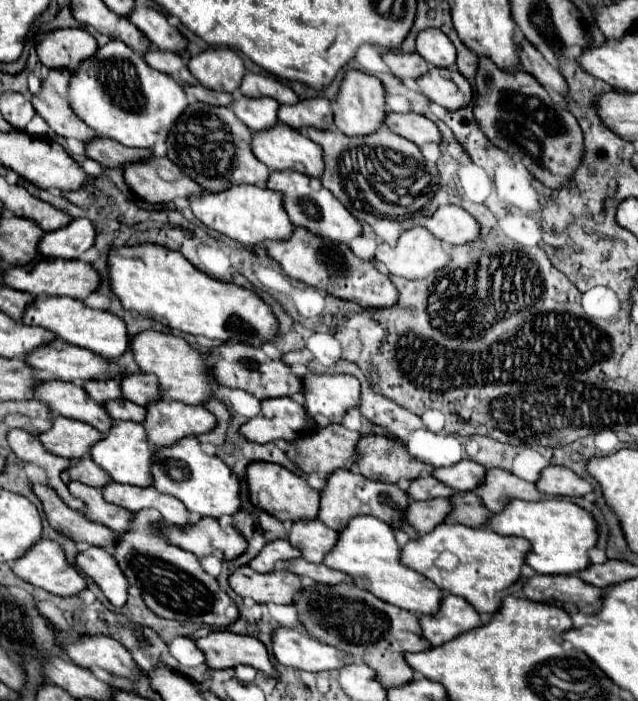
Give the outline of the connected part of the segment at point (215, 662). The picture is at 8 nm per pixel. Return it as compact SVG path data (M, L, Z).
M215 631L195 641L207 657L211 669L233 669L237 665L249 665L271 679L279 679L279 671L271 665L265 645L249 635L237 635L231 631Z

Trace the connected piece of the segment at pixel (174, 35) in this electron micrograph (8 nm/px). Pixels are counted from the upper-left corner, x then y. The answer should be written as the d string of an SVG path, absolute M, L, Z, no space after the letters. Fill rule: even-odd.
M135 7L127 19L159 49L179 53L187 47L187 39L175 27L171 27L167 23L167 17L157 9Z

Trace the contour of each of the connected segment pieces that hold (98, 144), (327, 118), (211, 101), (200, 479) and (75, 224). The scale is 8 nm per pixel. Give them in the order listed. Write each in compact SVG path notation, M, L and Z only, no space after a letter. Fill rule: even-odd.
M95 137L85 143L85 155L103 167L123 167L125 163L139 161L151 155L151 151L131 151L131 147L123 147L107 137Z
M313 97L297 101L295 105L281 105L279 121L287 123L293 129L303 129L303 127L331 129L333 127L331 101L327 101L325 97Z
M185 85L183 89L185 89L185 93L191 93L197 101L207 103L207 105L225 105L225 107L229 107L231 99L233 99L229 93L213 91L213 89L207 89L203 85Z
M195 437L181 439L165 449L155 449L151 471L155 489L177 497L191 513L219 519L223 515L235 515L241 509L241 477L237 477L217 455L205 453Z
M73 219L67 227L43 235L39 253L43 257L79 259L95 243L95 229L89 219Z

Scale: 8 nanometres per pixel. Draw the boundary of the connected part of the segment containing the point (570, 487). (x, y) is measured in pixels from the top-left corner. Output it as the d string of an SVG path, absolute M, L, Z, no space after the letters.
M547 467L537 481L537 487L543 495L561 495L561 497L583 497L593 491L593 485L579 477L567 467Z

